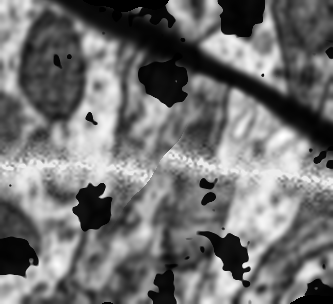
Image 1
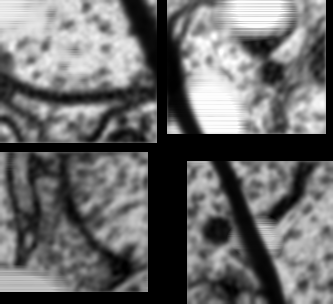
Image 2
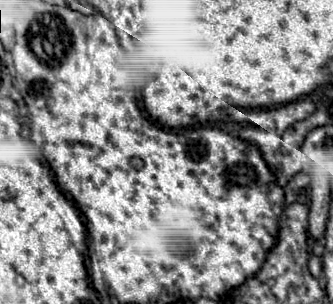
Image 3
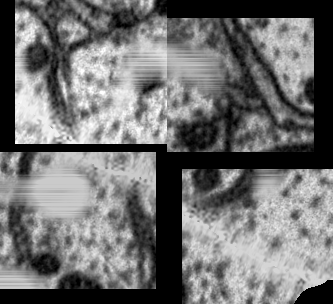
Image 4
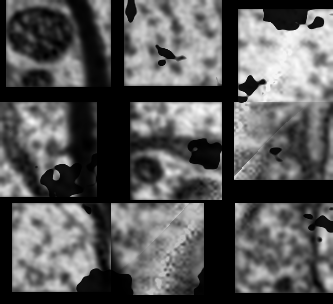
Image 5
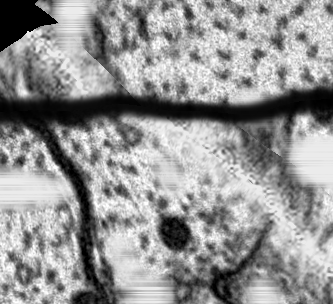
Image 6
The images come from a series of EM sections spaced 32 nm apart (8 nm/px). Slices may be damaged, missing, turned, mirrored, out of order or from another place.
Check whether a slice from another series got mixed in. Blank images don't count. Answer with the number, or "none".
1

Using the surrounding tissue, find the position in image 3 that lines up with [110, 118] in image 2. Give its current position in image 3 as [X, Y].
[256, 149]

